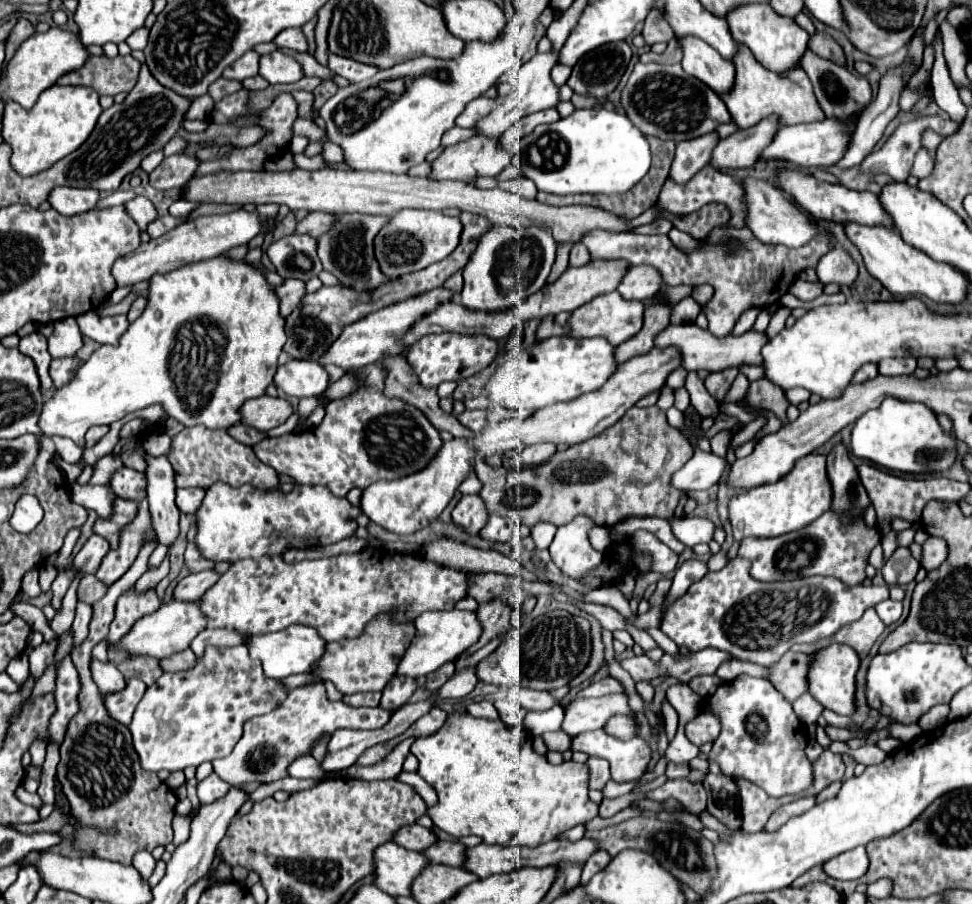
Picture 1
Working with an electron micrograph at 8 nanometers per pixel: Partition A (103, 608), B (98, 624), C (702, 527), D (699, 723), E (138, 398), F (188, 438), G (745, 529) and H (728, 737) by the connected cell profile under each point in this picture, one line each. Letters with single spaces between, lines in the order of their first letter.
A B
C
D
E
F
G
H

